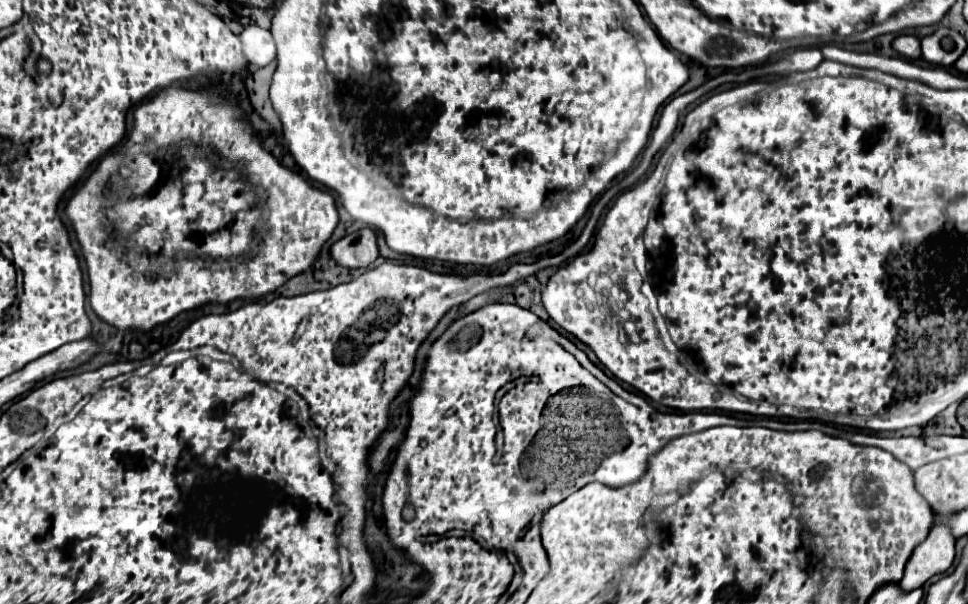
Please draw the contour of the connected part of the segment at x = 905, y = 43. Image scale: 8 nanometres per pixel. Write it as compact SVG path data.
M897 36L893 42L893 48L909 60L921 58L921 42L915 36Z

